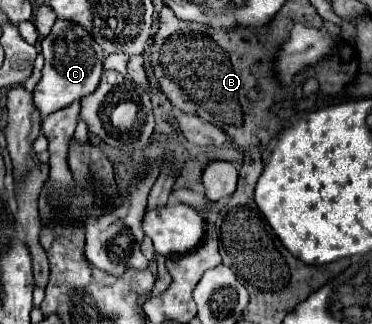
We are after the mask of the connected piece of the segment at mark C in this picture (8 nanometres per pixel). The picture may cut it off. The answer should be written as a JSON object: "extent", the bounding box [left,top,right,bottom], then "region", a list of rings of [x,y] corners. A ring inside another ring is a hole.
{"extent":[33,19,103,115],"region":[[[57,19],[51,33],[41,43],[43,55],[45,55],[45,67],[43,77],[37,83],[33,91],[33,101],[41,115],[49,115],[53,111],[59,111],[61,107],[67,107],[75,99],[83,99],[85,95],[93,93],[99,85],[99,79],[103,75],[103,47],[79,27],[79,23],[69,23],[67,19]]]}

